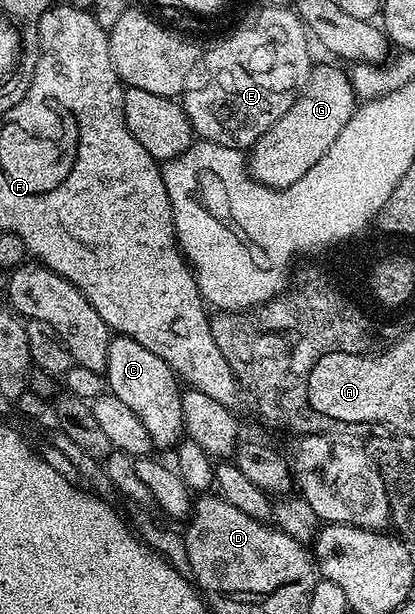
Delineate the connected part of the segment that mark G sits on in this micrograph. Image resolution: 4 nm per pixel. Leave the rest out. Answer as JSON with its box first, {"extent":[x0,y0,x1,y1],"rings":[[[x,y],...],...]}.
{"extent":[246,65,357,190],"rings":[[[313,65],[310,80],[296,97],[294,104],[281,118],[274,120],[274,124],[270,124],[270,128],[266,128],[264,135],[250,148],[246,165],[252,177],[263,186],[269,186],[271,190],[285,190],[290,188],[290,184],[298,184],[298,180],[302,180],[302,176],[306,176],[306,172],[310,172],[310,168],[314,168],[314,164],[318,164],[318,160],[326,156],[330,144],[338,140],[338,132],[346,128],[352,115],[356,113],[357,105],[356,89],[352,86],[347,69],[343,70],[340,66]]]}

